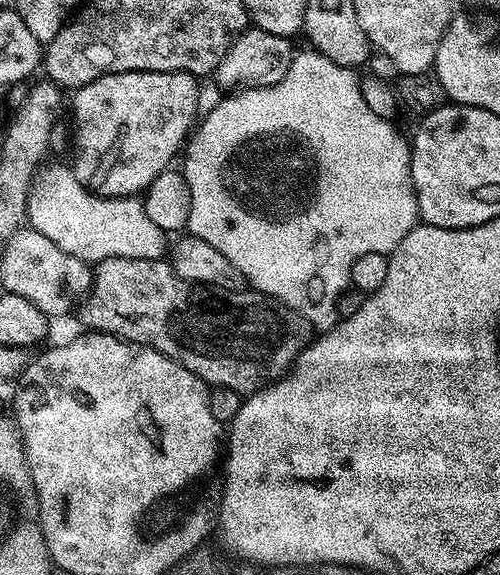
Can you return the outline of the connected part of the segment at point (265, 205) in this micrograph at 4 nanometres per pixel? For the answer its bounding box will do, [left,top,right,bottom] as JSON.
[181,50,420,333]

